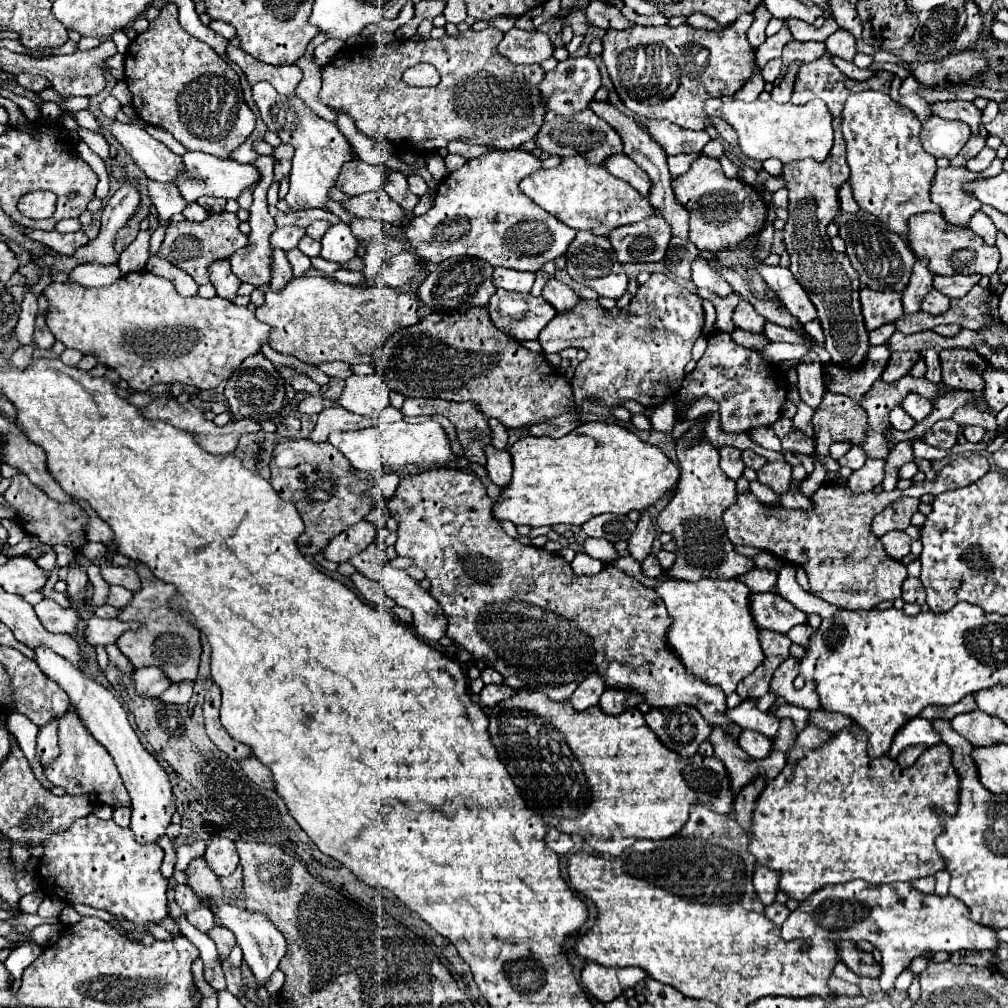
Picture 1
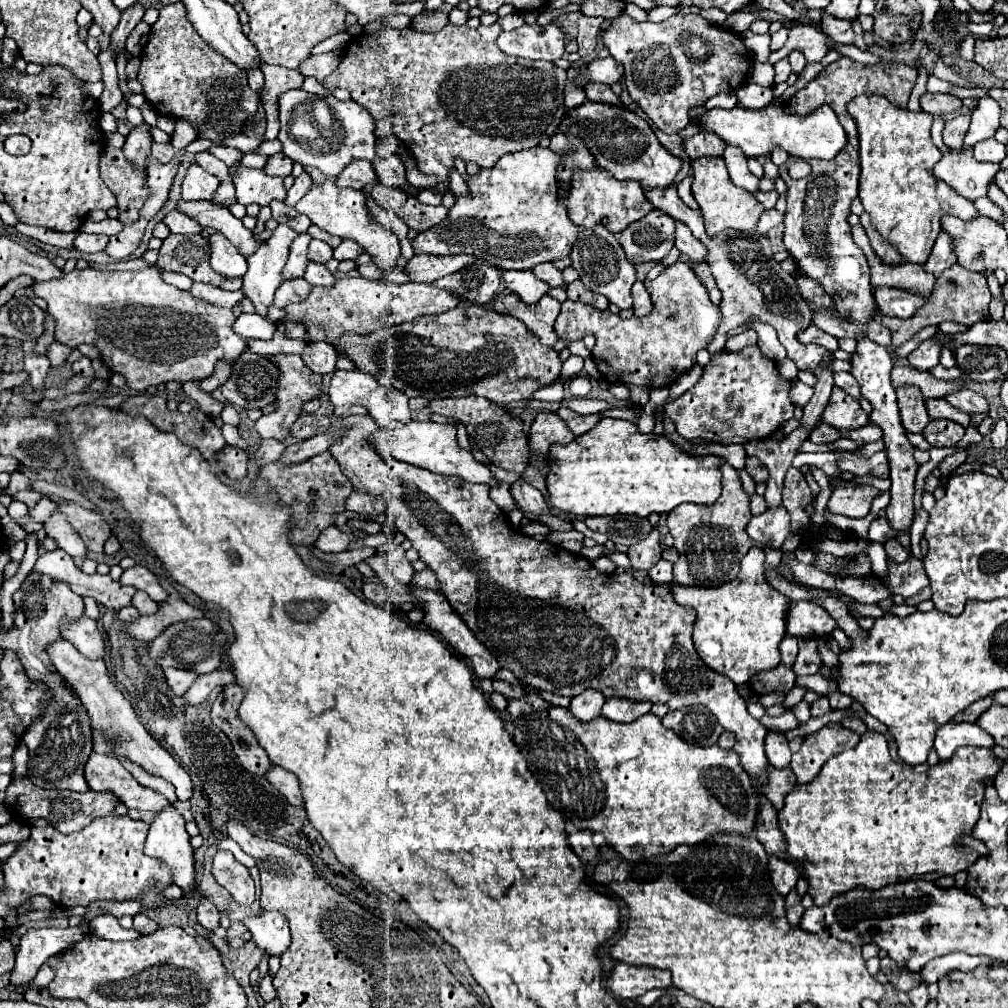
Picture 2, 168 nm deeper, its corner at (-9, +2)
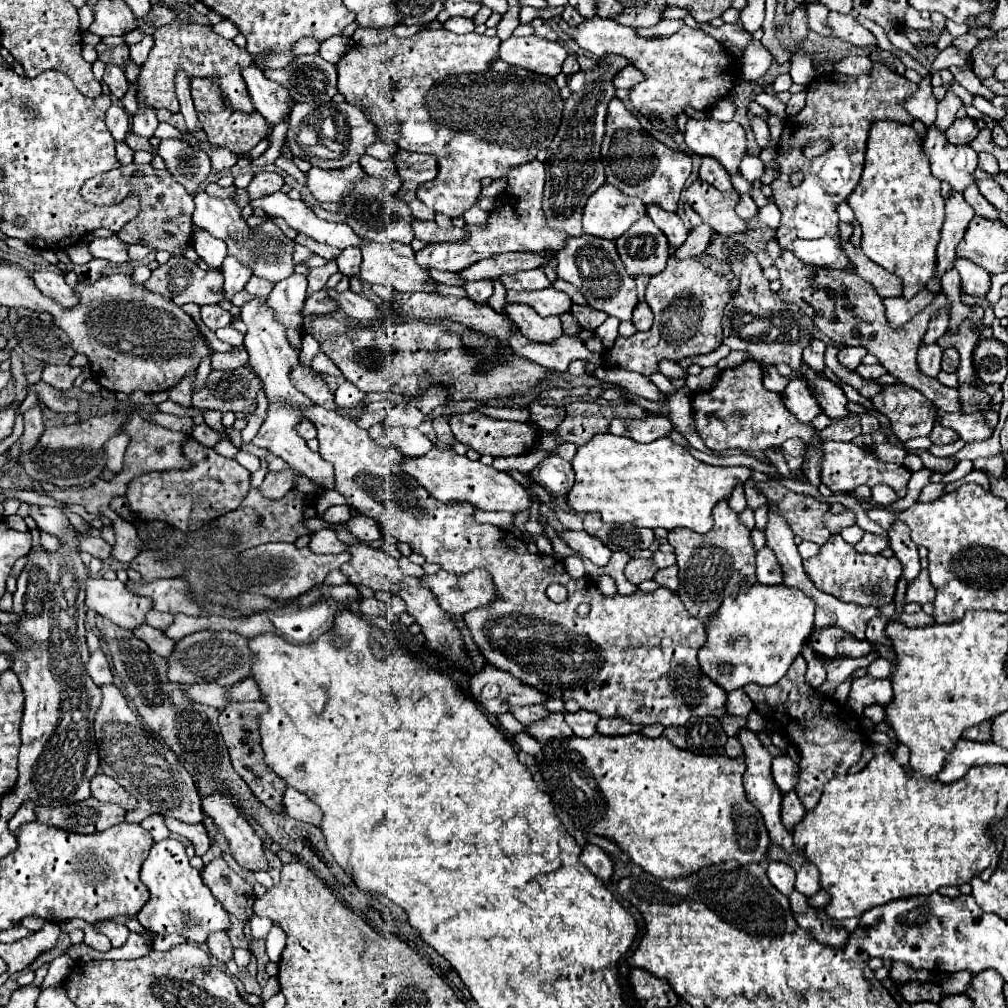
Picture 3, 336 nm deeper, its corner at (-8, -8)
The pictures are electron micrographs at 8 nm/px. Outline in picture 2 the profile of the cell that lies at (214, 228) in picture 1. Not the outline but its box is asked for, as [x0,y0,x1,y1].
[156,235,226,287]

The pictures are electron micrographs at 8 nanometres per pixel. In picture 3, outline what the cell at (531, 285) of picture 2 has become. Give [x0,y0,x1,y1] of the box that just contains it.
[505,287,571,317]

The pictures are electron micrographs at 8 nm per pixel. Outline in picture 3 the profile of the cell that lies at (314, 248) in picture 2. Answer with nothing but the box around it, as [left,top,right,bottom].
[307,261,337,293]

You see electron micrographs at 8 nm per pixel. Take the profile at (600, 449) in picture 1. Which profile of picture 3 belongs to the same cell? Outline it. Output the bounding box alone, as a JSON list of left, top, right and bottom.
[567,433,751,533]

